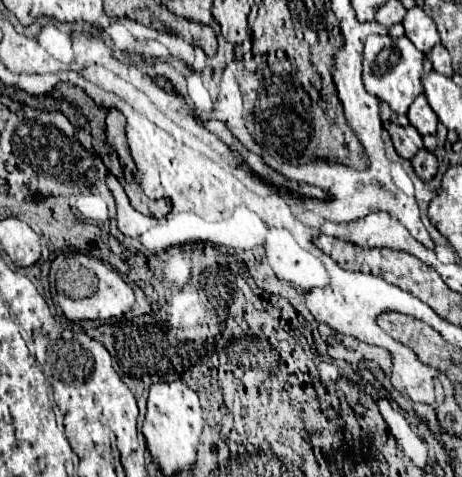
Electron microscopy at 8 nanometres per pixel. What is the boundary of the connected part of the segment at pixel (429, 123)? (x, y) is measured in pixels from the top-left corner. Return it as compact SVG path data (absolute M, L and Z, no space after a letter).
M419 94L419 96L413 100L413 104L411 104L407 116L409 116L411 124L419 130L421 136L425 136L425 134L435 136L435 134L437 134L439 118L437 118L437 114L433 112L433 108L429 106L425 94Z

